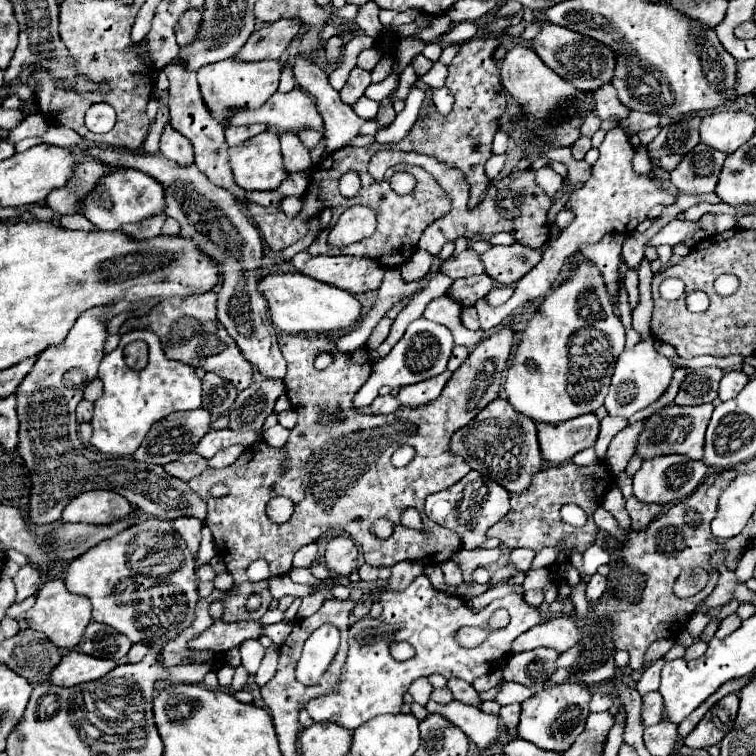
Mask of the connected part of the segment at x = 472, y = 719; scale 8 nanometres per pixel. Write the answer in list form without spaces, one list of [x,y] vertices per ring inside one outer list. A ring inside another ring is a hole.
[[[429,700],[427,710],[443,714],[449,722],[459,726],[469,736],[469,740],[481,750],[491,746],[495,742],[495,738],[499,736],[499,730],[501,730],[499,716],[485,714],[481,708],[465,706],[465,704],[455,702],[455,700],[447,706],[441,706],[441,704]]]

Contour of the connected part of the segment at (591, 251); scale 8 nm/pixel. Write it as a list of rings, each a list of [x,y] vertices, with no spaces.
[[[609,234],[593,246],[583,246],[581,254],[585,254],[593,264],[597,264],[597,268],[601,270],[601,274],[605,278],[609,294],[615,298],[617,296],[617,280],[619,280],[617,268],[619,268],[619,260],[621,260],[619,234]]]

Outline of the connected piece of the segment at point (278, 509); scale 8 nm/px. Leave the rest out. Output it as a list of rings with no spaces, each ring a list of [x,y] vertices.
[[[285,497],[272,498],[266,507],[266,514],[269,519],[277,524],[289,520],[294,512],[294,504]]]

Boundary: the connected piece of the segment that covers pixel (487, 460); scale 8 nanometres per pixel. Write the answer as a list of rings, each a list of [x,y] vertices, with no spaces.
[[[495,398],[467,426],[453,432],[449,452],[469,462],[471,470],[493,478],[493,482],[501,484],[509,494],[523,494],[543,464],[535,422],[517,414],[513,406],[503,398]]]

